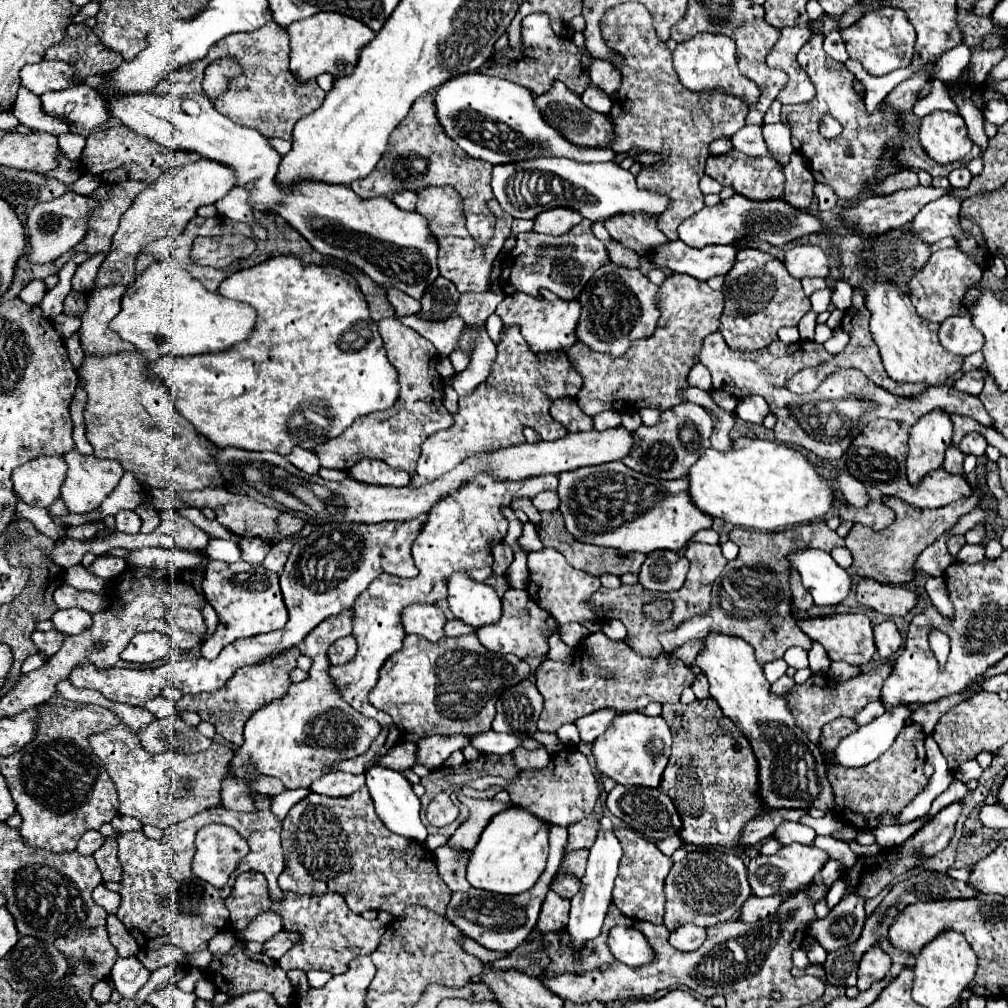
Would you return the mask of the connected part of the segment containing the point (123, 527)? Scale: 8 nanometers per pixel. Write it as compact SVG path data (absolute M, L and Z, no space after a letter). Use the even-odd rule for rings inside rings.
M122 510L114 518L116 518L116 532L136 534L140 530L140 518L134 514L134 510Z

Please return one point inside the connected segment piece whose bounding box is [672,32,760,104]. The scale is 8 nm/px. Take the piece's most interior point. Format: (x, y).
(707, 61)

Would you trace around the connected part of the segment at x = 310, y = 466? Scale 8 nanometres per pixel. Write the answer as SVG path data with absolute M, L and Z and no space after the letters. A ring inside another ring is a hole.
M292 448L292 452L288 454L288 460L302 472L304 470L320 470L318 456L314 452L304 450L304 448Z

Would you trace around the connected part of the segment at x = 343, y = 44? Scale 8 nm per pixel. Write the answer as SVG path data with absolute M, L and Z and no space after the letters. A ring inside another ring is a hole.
M320 12L312 18L292 22L288 26L290 34L290 72L298 82L308 82L320 74L332 74L334 80L340 76L350 76L360 58L360 50L374 38L374 32L362 22L348 18L340 12Z

